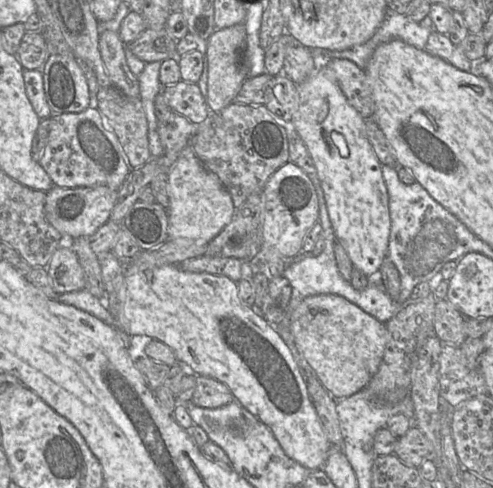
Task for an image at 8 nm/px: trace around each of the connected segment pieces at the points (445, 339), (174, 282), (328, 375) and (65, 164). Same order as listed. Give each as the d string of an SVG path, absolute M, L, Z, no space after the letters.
M440 300L435 303L435 312L434 312L434 333L444 344L450 344L451 346L460 347L466 339L466 335L464 332L464 322L465 319L474 319L474 318L465 318L448 300Z
M176 264L147 268L145 270L139 270L134 274L126 274L125 269L125 282L125 301L124 306L120 309L118 316L116 316L116 327L123 329L131 336L147 335L153 339L157 339L165 343L165 345L171 348L171 350L174 352L178 362L184 365L188 370L191 370L196 375L211 377L225 384L231 391L234 400L241 404L272 431L283 451L289 458L293 459L310 471L322 469L327 459L331 444L322 429L317 413L312 405L301 368L298 362L295 360L290 348L280 337L276 327L269 324L254 307L247 306L240 301L238 296L237 282L234 282L223 275L213 275L206 272L184 271Z
M332 294L304 298L290 313L289 329L299 354L336 400L350 397L368 385L378 371L388 341L386 324Z
M92 107L80 113L53 114L50 117L48 141L39 163L54 185L62 188L105 185L118 191L131 170L117 136L107 127L98 108Z

